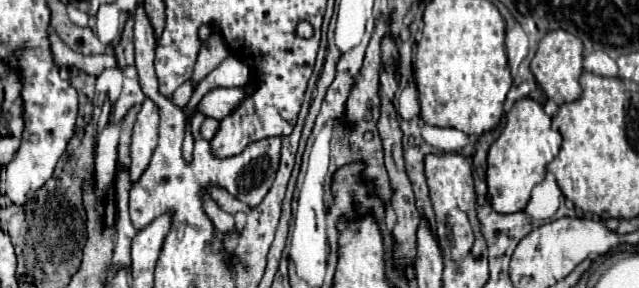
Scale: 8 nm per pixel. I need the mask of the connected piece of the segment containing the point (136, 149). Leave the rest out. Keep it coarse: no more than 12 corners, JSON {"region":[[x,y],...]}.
{"region":[[143,101],[133,125],[129,175],[135,183],[157,145],[159,113]]}

